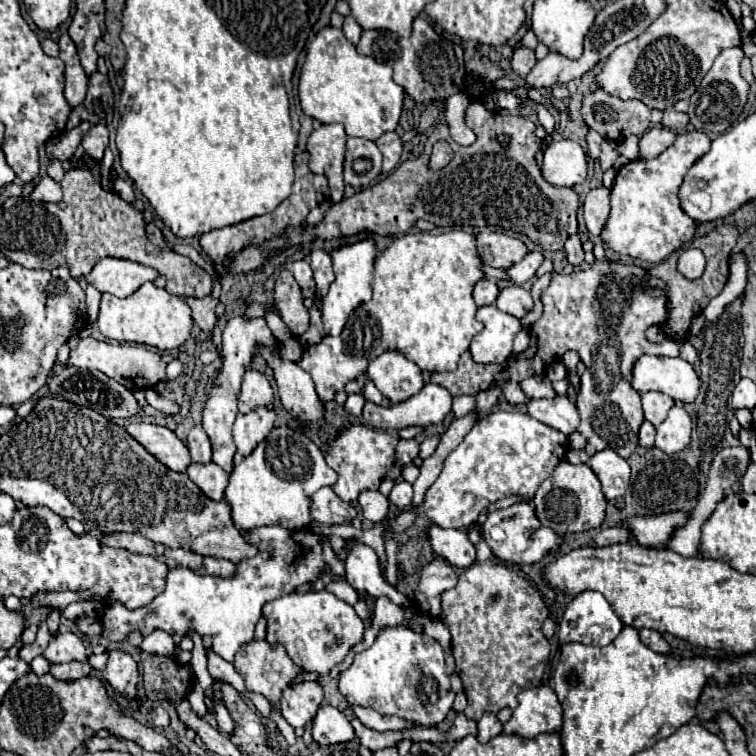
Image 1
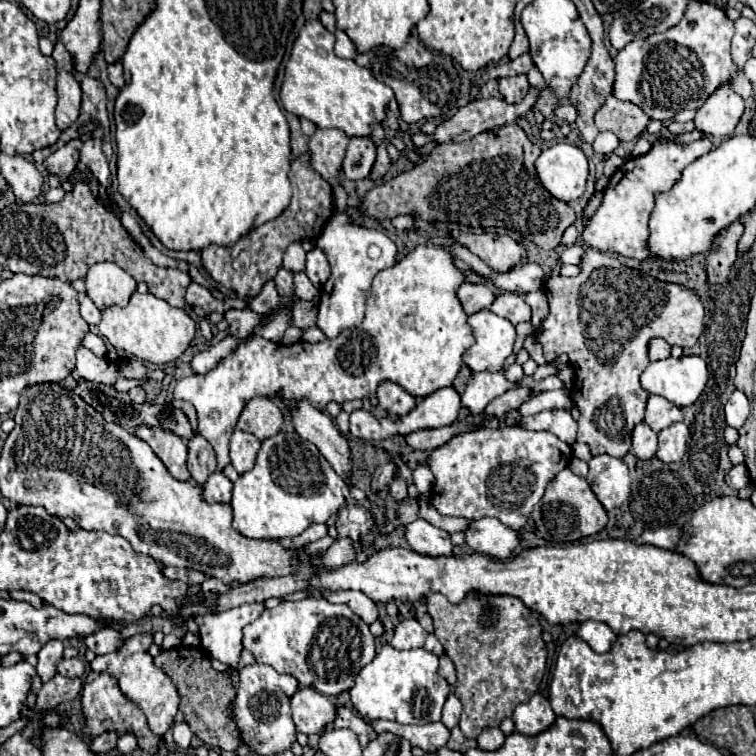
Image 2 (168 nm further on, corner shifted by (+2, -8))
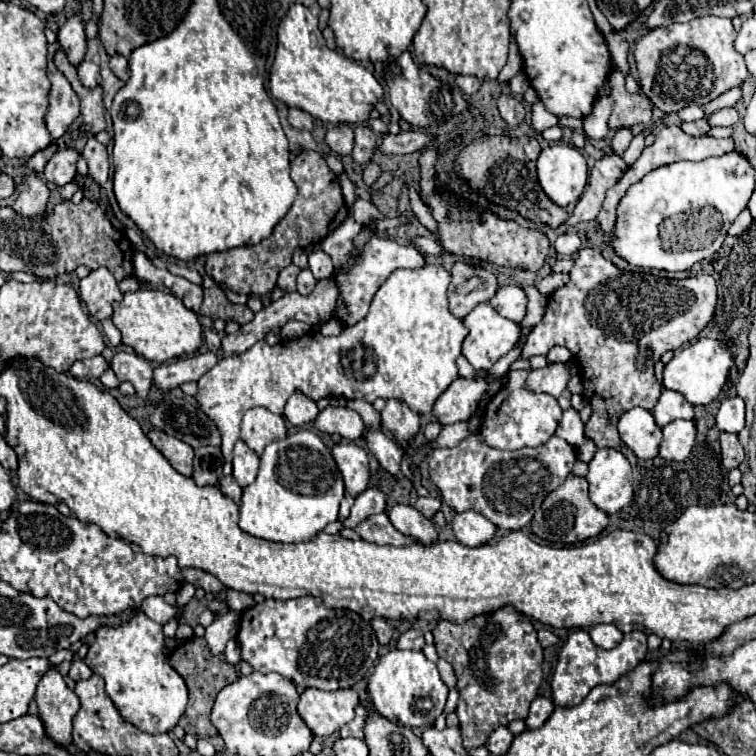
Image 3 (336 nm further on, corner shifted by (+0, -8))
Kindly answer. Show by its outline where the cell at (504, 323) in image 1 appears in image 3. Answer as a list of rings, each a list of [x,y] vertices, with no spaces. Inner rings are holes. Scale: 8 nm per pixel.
[[[480,303],[476,305],[466,317],[464,317],[464,325],[468,327],[468,337],[464,339],[464,345],[462,345],[462,355],[470,361],[470,365],[478,371],[490,371],[492,365],[504,357],[520,339],[520,327],[510,321],[510,319],[504,319],[502,315],[498,315],[490,303]]]

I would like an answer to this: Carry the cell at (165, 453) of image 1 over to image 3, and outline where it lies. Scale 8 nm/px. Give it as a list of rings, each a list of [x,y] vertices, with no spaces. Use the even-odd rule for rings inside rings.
[[[152,429],[148,433],[152,445],[170,461],[170,465],[184,477],[192,475],[192,459],[194,459],[194,449],[186,445],[184,441],[178,441],[176,437],[168,437],[160,429]]]

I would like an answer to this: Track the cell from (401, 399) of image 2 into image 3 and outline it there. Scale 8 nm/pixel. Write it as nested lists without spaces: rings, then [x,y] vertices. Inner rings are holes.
[[[388,399],[382,409],[382,423],[394,433],[400,443],[406,443],[420,429],[420,417],[398,399]]]

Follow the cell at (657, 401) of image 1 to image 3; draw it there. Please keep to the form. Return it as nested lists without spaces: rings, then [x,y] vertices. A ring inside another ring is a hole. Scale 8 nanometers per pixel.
[[[664,389],[656,407],[652,409],[652,415],[658,427],[666,427],[676,419],[694,419],[694,409],[680,393]]]

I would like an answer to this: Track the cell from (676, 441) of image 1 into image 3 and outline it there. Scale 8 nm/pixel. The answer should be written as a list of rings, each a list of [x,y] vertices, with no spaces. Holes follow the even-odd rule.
[[[676,419],[664,427],[664,441],[660,445],[660,457],[668,461],[684,461],[696,443],[696,427],[692,421]]]

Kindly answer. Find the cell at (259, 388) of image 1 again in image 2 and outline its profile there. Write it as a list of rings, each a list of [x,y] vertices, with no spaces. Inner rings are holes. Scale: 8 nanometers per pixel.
[[[254,397],[252,401],[248,401],[238,419],[238,427],[256,435],[256,439],[260,441],[276,435],[282,429],[282,423],[282,411],[272,399],[266,397]]]

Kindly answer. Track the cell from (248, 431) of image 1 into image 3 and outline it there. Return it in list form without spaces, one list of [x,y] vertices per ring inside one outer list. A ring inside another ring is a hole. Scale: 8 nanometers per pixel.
[[[242,439],[236,441],[232,465],[234,465],[234,479],[240,483],[240,487],[246,487],[256,479],[258,463],[260,463],[260,457]]]

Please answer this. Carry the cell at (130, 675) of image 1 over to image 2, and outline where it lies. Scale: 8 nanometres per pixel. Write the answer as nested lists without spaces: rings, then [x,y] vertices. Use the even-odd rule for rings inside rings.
[[[90,671],[86,681],[84,681],[84,691],[82,691],[82,715],[84,715],[84,733],[94,739],[106,731],[116,731],[118,735],[124,735],[126,731],[132,731],[138,739],[138,747],[144,753],[156,753],[158,747],[164,743],[162,735],[154,735],[148,729],[146,717],[144,713],[138,709],[138,705],[134,705],[132,701],[128,701],[122,691],[118,689],[118,683],[114,677],[110,677],[108,673],[96,673]]]

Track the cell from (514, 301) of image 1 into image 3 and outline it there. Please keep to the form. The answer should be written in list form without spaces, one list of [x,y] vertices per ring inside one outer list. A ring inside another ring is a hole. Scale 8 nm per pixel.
[[[500,287],[496,295],[490,299],[490,305],[506,319],[512,319],[514,323],[520,323],[526,315],[526,295],[522,287]]]

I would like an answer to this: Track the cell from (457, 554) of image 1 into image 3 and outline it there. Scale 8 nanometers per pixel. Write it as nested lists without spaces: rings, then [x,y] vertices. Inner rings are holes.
[[[394,505],[388,517],[402,535],[412,537],[420,545],[432,545],[438,541],[438,531],[434,523],[410,505]]]

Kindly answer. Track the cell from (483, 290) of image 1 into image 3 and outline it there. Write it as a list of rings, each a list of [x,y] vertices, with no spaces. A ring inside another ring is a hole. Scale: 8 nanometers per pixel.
[[[464,261],[452,267],[452,283],[448,287],[450,311],[464,319],[476,305],[486,303],[494,297],[498,283],[492,271],[482,267],[472,267]]]

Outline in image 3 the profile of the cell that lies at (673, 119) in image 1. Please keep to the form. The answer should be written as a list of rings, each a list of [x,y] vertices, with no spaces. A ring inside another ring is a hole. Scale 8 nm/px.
[[[700,119],[694,123],[682,123],[682,131],[688,135],[706,135],[710,131],[710,125],[706,119]]]

